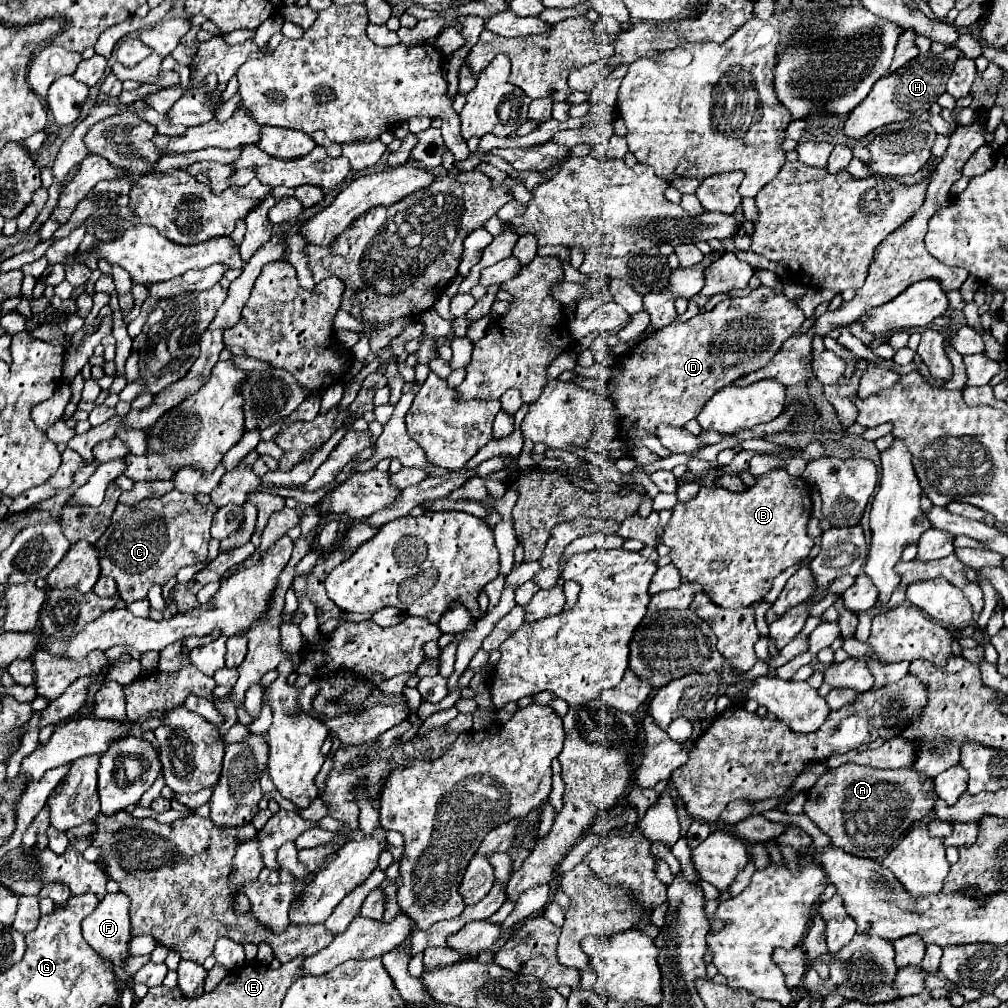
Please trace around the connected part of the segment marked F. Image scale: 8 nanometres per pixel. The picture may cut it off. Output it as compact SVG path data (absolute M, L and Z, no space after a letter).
M107 893L97 909L83 919L83 937L101 957L123 967L131 941L129 899L123 893Z

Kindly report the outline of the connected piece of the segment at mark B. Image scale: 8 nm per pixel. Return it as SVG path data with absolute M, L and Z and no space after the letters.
M775 469L757 477L755 487L743 493L701 487L695 499L673 507L661 541L671 547L669 557L681 577L699 583L715 605L739 609L763 601L779 573L807 559L815 545L805 531L809 515L811 485Z

